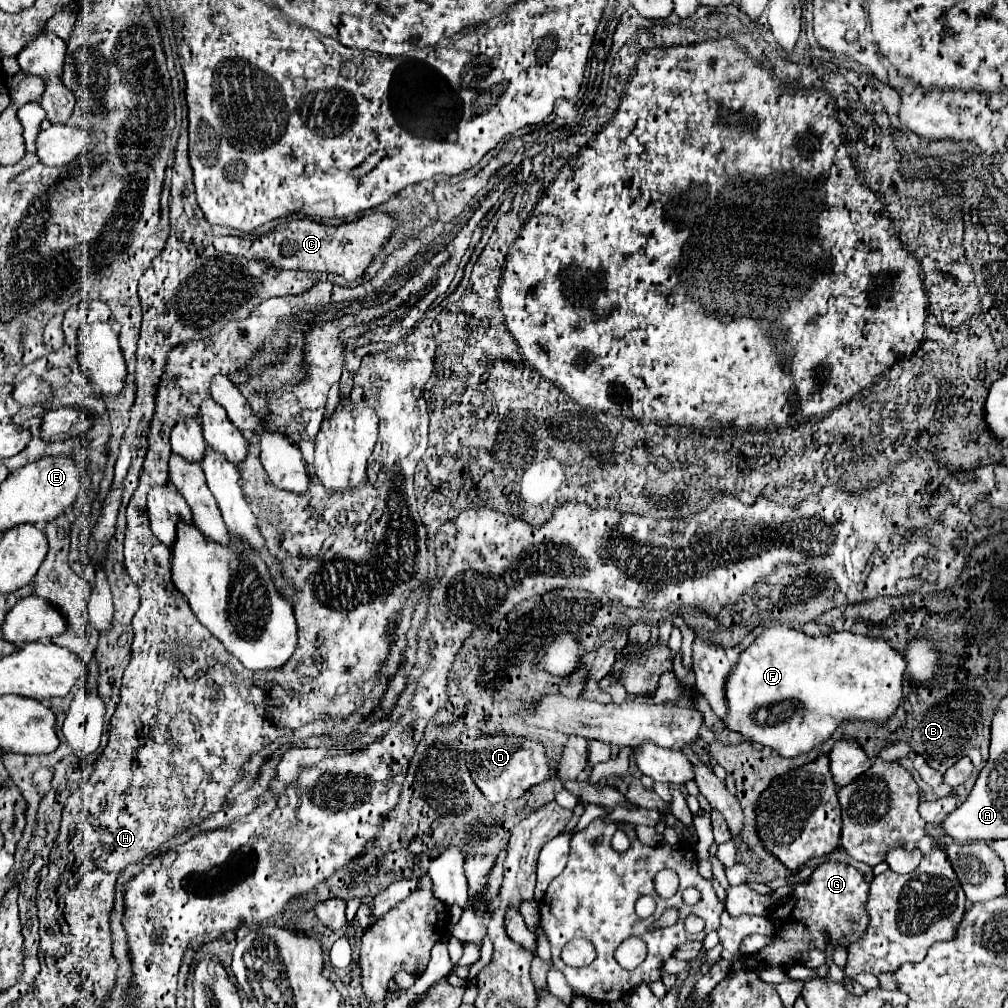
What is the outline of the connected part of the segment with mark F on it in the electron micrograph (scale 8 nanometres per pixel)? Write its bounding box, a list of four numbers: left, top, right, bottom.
[724,626,904,758]

